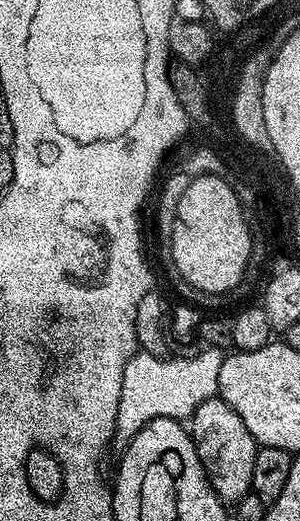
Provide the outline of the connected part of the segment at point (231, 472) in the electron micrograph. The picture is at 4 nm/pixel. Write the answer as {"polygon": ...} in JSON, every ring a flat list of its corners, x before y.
{"polygon":[[221,398,201,402,189,418,191,441,195,444,211,488,224,502,238,502,251,492,253,458,257,447,253,434,245,426,241,414]]}

